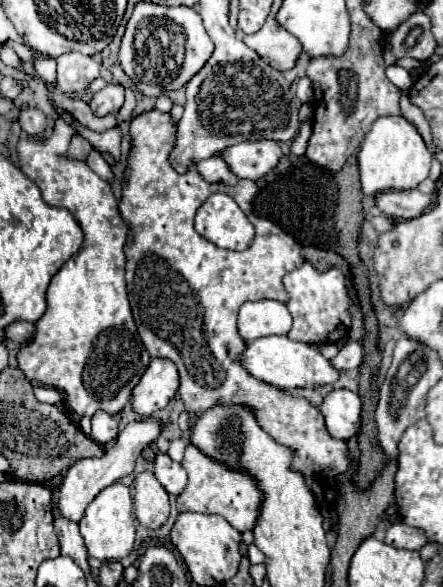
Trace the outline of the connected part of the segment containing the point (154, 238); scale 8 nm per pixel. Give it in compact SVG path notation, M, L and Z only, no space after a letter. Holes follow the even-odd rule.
M151 110L141 116L135 116L131 120L131 138L133 148L129 156L127 174L123 180L123 196L119 202L119 212L123 220L129 224L131 230L131 248L129 242L125 246L127 254L127 266L125 266L125 280L129 290L129 302L133 310L133 318L137 324L139 338L147 352L153 358L167 358L171 360L179 370L179 396L185 402L185 408L193 412L191 424L195 418L211 408L217 402L223 404L249 404L257 416L257 422L263 430L267 430L277 442L289 446L295 450L293 468L305 474L305 480L311 488L311 492L317 496L317 504L325 506L337 500L337 474L343 474L349 464L349 450L343 440L335 440L329 436L325 428L325 420L319 412L319 408L311 406L305 398L295 398L283 394L283 390L273 388L245 372L241 368L237 356L241 354L241 348L245 348L243 338L237 332L237 312L245 300L265 300L273 298L279 302L287 302L287 292L283 286L283 276L301 268L301 246L285 234L277 224L273 224L267 218L259 218L253 212L249 212L249 198L257 194L257 184L253 180L239 180L235 186L225 184L209 184L201 180L195 166L189 168L187 174L177 174L169 164L169 152L173 148L175 140L175 126L171 124L169 114ZM215 192L223 192L231 196L239 208L247 214L249 222L255 226L255 238L249 244L249 248L237 252L237 250L225 250L217 248L215 244L207 242L199 236L199 232L193 226L195 212L199 206Z

